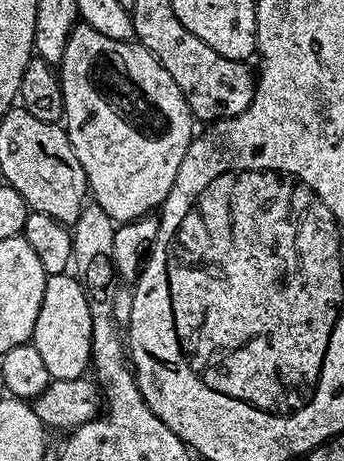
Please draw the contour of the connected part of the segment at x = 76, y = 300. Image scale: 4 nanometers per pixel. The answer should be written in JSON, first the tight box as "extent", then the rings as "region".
{"extent":[32,273,92,380],"region":[[[73,273],[51,274],[44,288],[44,300],[40,304],[40,316],[36,316],[36,328],[32,345],[44,359],[53,380],[76,380],[91,369],[92,312],[86,287]]]}

